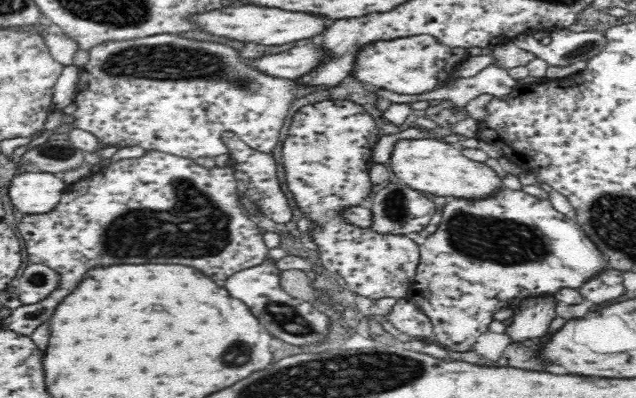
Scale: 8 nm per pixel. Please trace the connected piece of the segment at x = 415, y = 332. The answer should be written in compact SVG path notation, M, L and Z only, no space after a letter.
M398 298L390 310L386 319L407 337L424 339L434 332L432 321L412 299Z

